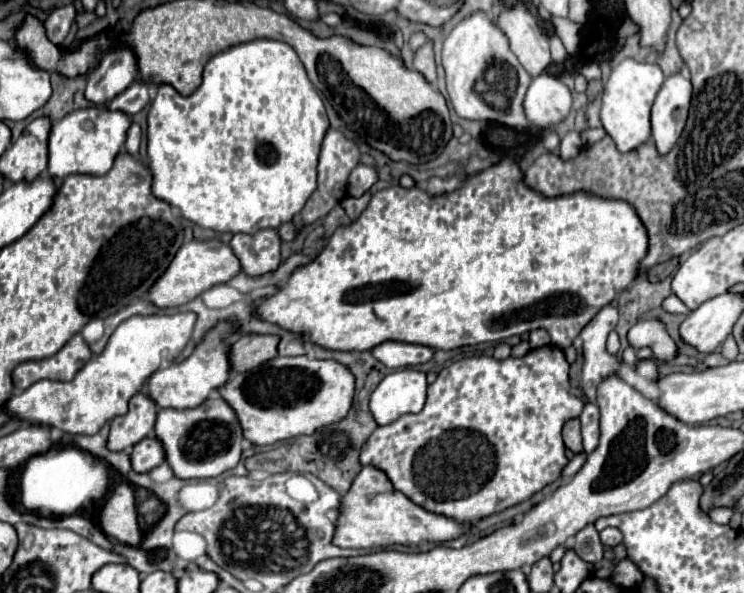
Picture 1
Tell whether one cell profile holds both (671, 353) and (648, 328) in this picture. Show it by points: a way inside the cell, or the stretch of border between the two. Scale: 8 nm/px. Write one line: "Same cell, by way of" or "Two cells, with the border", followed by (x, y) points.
Same cell, by way of (661, 339)

